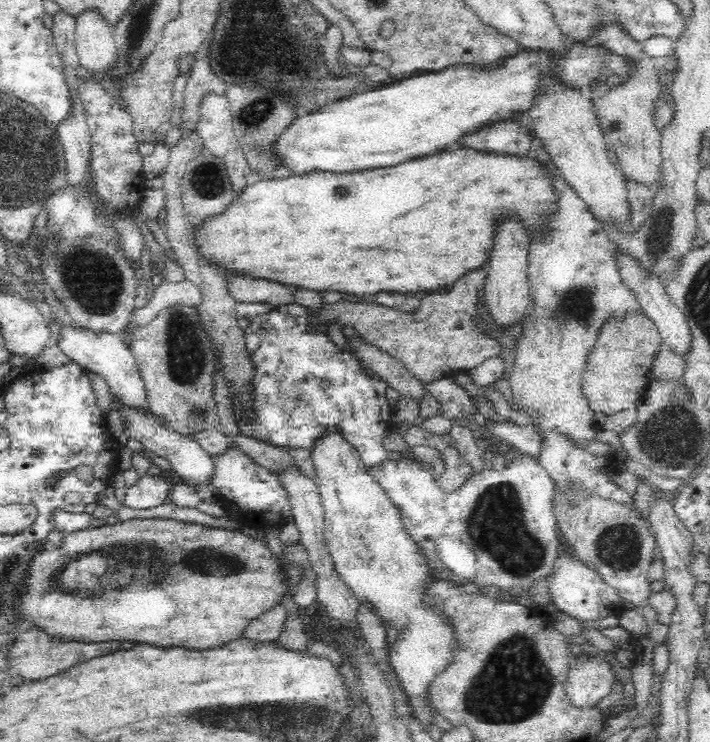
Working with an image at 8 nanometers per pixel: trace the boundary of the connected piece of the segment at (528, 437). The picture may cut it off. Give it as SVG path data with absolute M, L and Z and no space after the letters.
M490 422L489 430L494 434L494 439L502 439L506 445L510 448L519 448L524 454L529 454L532 457L538 458L541 453L542 447L545 443L545 438L543 434L540 434L538 430L531 427L518 426L518 424L504 423L496 424Z

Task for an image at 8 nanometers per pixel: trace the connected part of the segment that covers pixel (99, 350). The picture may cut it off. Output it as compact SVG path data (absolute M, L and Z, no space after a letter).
M64 327L62 338L57 346L75 364L86 368L87 372L97 372L103 378L112 403L121 406L122 409L134 411L136 415L152 415L146 386L137 368L135 357L130 352L130 348L123 348L118 334L112 336L102 334L101 336L101 334L93 334L89 330Z

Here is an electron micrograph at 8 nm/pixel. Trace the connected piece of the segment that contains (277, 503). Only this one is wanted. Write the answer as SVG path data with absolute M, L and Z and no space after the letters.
M232 447L224 456L218 456L213 458L214 465L216 465L216 472L213 475L213 486L219 490L219 500L223 508L226 510L225 514L235 520L240 527L250 526L256 527L260 530L265 528L274 528L278 530L278 540L280 540L283 550L294 550L301 541L301 534L297 529L293 514L291 511L288 497L286 497L286 491L278 490L276 486L276 478L272 478L271 472L263 466L257 466L252 463L244 454L242 454L236 447Z

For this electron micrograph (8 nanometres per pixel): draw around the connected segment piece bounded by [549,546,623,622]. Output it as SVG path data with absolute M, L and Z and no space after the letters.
M562 546L557 563L557 571L550 583L551 600L561 613L582 622L602 620L612 616L618 603L623 600L618 596L616 588L608 586L598 575L596 569L575 561Z

